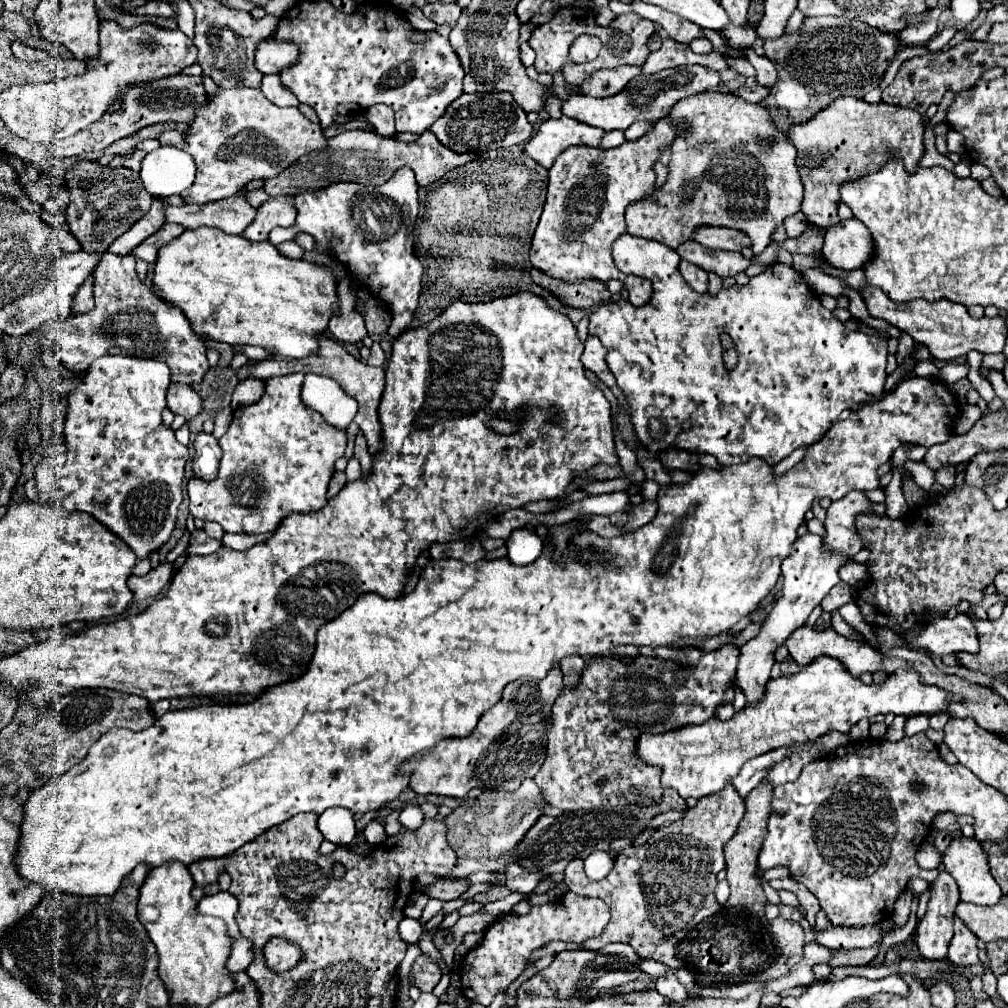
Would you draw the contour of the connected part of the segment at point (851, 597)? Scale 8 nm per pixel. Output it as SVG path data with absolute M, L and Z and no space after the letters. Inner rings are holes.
M841 581L822 600L821 606L825 612L832 612L846 603L855 601L855 599L856 593L854 588Z

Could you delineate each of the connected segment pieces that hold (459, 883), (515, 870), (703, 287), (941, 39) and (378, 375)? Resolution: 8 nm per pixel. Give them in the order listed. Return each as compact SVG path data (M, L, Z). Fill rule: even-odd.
M440 878L440 880L438 880L434 886L430 886L426 892L428 892L430 898L450 902L450 900L456 900L458 896L462 896L468 888L470 888L468 878Z
M512 864L506 870L506 886L512 892L520 892L520 894L532 892L542 878L544 878L542 872L532 872L520 864Z
M680 260L680 266L678 266L682 278L688 282L688 286L694 290L694 292L700 292L704 294L708 290L708 274L702 270L702 268L696 268L694 264L686 262L686 260Z
M956 26L945 28L942 32L933 37L925 46L925 48L931 52L941 50L948 44L948 42L953 38L957 31L958 29Z
M322 336L320 338L320 352L310 356L310 358L302 358L302 360L264 360L256 366L252 366L248 370L248 376L260 378L260 380L268 380L272 376L284 376L284 374L294 374L294 372L304 372L304 374L320 374L320 376L328 376L334 378L356 402L358 402L358 412L354 416L354 422L360 426L362 434L366 436L368 442L368 452L374 458L380 450L382 450L382 426L378 420L378 404L380 404L380 396L384 392L384 368L376 368L376 366L368 366L360 360L356 360L352 354L348 354L342 344L338 344L332 338Z

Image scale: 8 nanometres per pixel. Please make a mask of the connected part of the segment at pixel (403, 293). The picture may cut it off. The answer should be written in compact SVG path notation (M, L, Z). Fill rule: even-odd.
M400 168L394 178L390 178L382 186L364 186L364 184L352 184L352 182L340 182L330 184L326 188L320 188L316 192L300 192L294 200L298 208L296 224L292 228L276 227L269 233L270 244L278 246L284 240L294 240L296 234L306 232L316 238L316 252L330 250L342 264L346 264L358 278L358 284L366 290L370 290L374 296L378 296L382 302L388 304L394 324L390 324L388 334L398 336L414 316L414 310L418 306L418 296L422 290L422 264L414 256L414 222L418 216L418 184L414 180L414 172L410 168Z

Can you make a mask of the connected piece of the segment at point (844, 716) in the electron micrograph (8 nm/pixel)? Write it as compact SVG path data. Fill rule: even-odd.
M820 658L802 668L798 674L792 676L780 676L776 680L770 680L766 686L766 696L756 706L746 706L742 712L734 714L732 720L714 720L710 718L706 724L700 726L686 726L678 728L674 732L666 734L642 734L636 744L636 754L646 764L660 766L662 772L662 784L666 788L674 788L682 798L702 798L720 792L742 768L744 762L766 754L776 748L784 748L790 744L806 744L816 738L822 738L824 734L836 730L836 732L848 732L854 724L858 724L862 718L872 718L876 714L902 714L902 716L916 716L916 714L936 714L944 712L946 704L950 700L962 700L960 696L952 696L944 692L942 688L926 688L916 672L902 670L894 672L894 676L888 676L884 684L864 684L860 678L854 678L842 668L842 664L834 658Z

